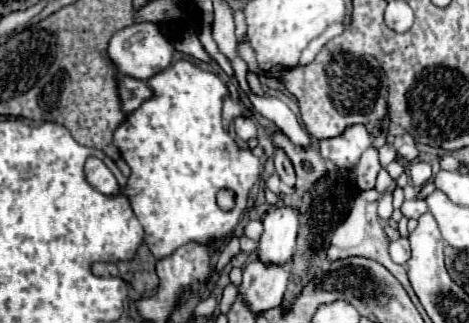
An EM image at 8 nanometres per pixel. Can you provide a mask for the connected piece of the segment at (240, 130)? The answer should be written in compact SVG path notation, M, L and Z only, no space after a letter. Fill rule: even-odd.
M245 116L235 118L233 128L235 128L235 134L241 140L249 140L249 138L255 138L257 136L257 126L255 126L255 122L251 118L245 118Z

